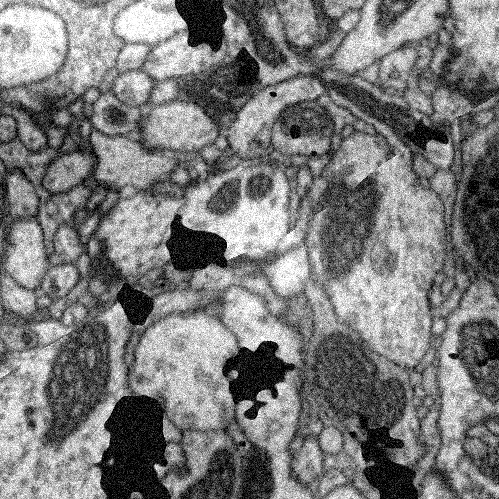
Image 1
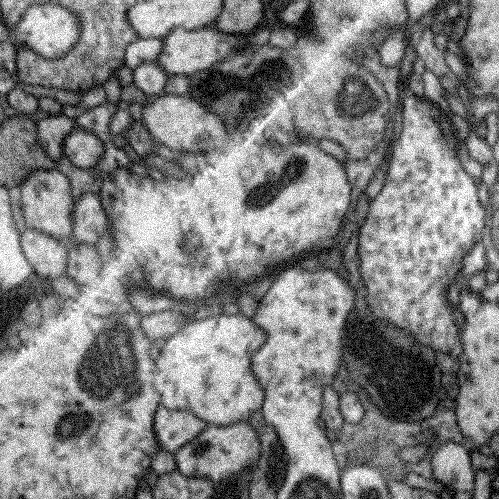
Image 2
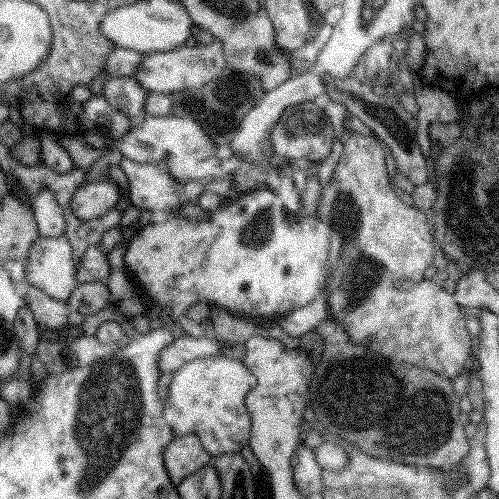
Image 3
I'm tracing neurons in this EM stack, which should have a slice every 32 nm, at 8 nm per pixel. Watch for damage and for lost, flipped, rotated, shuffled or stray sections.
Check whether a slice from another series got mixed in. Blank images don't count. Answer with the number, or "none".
none

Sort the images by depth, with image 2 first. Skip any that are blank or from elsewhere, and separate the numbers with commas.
2, 3, 1

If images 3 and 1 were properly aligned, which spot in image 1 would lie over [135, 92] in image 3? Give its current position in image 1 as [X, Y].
[139, 84]

